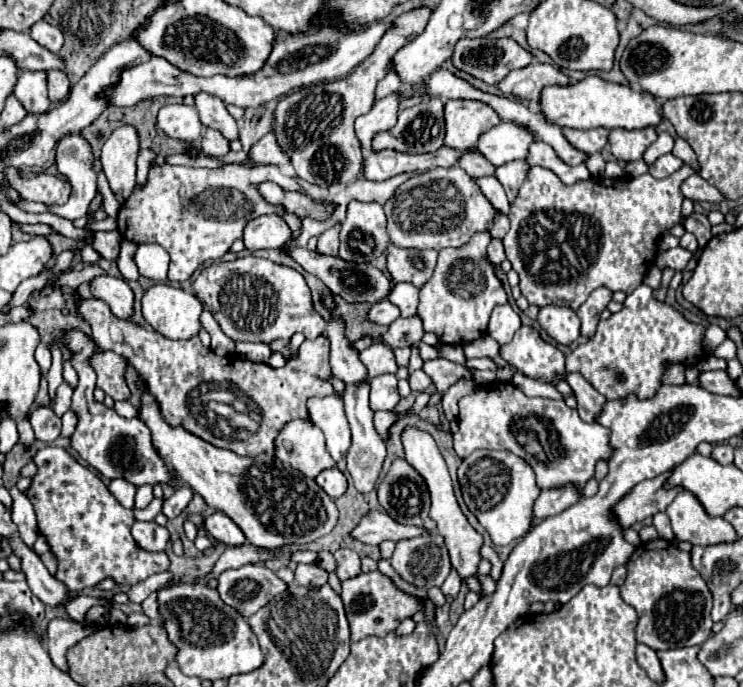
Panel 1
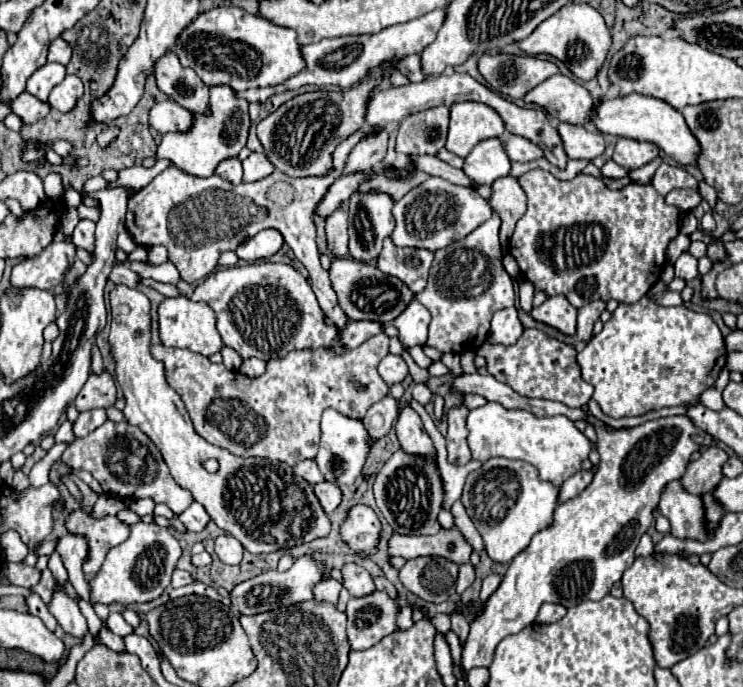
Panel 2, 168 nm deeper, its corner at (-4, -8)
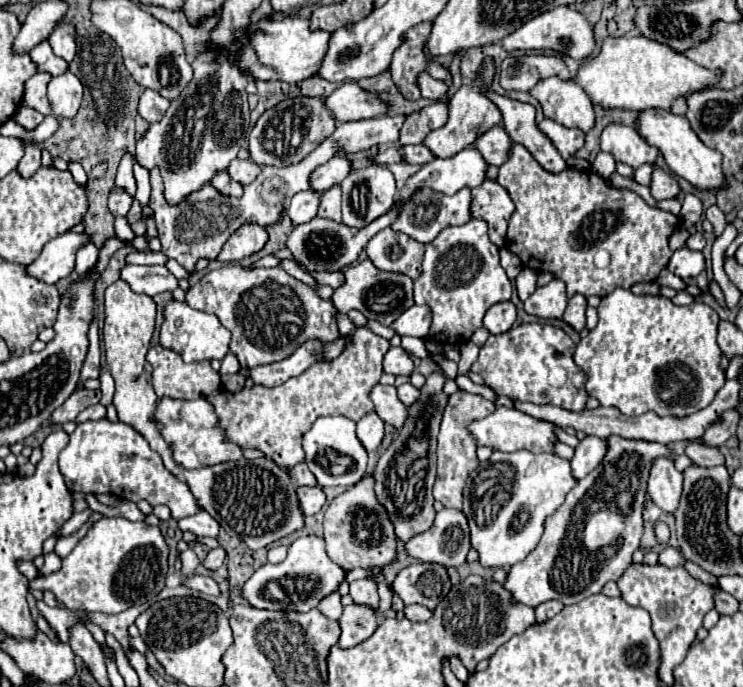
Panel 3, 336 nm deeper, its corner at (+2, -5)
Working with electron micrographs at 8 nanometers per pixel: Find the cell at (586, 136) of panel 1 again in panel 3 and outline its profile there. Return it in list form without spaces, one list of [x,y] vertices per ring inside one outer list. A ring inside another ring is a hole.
[[[543,119],[539,129],[553,141],[563,159],[573,157],[585,145],[585,133],[581,129],[563,127],[553,119]]]

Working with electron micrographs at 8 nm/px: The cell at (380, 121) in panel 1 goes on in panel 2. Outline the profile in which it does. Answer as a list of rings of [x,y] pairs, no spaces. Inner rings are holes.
[[[381,130],[379,134],[373,132],[373,136],[367,136],[353,148],[343,168],[343,174],[369,172],[371,168],[381,164],[381,160],[385,158],[385,152],[387,152],[387,130]]]

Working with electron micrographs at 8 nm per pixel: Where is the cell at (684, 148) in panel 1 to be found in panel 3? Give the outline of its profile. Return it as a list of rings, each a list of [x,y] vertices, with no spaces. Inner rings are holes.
[[[711,205],[711,207],[705,209],[705,219],[713,223],[713,227],[715,227],[715,235],[721,235],[721,233],[723,233],[727,221],[725,221],[723,211],[721,211],[717,205]]]

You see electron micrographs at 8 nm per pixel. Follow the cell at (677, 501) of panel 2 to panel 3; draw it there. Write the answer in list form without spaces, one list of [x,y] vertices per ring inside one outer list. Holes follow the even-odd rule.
[[[655,461],[649,477],[647,495],[667,515],[675,515],[683,493],[683,473],[679,473],[673,461]]]

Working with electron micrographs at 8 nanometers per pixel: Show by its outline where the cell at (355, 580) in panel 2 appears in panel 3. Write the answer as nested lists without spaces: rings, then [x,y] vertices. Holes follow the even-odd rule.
[[[371,579],[353,581],[349,585],[349,595],[353,597],[355,603],[359,603],[359,605],[371,605],[373,609],[377,609],[379,595],[377,595],[377,585]]]

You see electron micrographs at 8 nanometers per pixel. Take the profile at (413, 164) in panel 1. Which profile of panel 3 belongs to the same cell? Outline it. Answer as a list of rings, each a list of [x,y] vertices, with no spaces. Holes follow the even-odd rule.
[[[307,189],[307,191],[297,193],[291,199],[291,203],[289,203],[287,215],[293,219],[295,225],[301,225],[301,223],[311,221],[313,217],[317,217],[317,209],[319,209],[321,197],[323,197],[323,193],[321,191],[315,191],[315,189]]]

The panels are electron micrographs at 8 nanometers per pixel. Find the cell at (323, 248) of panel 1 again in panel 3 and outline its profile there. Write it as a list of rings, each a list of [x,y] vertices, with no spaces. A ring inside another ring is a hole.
[[[335,185],[323,193],[323,199],[319,205],[319,217],[331,219],[337,223],[341,221],[341,189],[339,189],[339,185]]]

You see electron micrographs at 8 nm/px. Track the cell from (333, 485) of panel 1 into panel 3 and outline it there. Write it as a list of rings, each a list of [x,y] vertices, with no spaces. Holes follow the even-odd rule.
[[[319,485],[315,487],[299,487],[299,503],[305,515],[315,515],[325,505],[325,493]]]

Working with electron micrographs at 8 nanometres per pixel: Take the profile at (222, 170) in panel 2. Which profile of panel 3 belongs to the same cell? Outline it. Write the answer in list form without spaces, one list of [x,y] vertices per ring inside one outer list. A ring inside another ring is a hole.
[[[227,169],[219,171],[219,173],[211,179],[211,183],[213,183],[213,185],[215,185],[215,189],[219,189],[223,195],[233,195],[233,197],[239,197],[239,193],[243,193],[243,187],[241,187],[237,181],[233,181],[233,179],[229,177]]]

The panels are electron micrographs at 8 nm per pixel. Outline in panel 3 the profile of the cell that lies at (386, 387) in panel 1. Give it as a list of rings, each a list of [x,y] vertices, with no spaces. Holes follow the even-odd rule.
[[[377,411],[367,413],[361,421],[357,421],[357,437],[367,451],[375,451],[383,439],[383,421]]]

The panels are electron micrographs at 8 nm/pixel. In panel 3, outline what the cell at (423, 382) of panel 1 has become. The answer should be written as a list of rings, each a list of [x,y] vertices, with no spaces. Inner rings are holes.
[[[405,383],[405,385],[397,387],[397,393],[399,393],[399,399],[409,407],[409,405],[413,405],[419,399],[419,393],[421,391],[417,387],[413,387],[411,383]]]

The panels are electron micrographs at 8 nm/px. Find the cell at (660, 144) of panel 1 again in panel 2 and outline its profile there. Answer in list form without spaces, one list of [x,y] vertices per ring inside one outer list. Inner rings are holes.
[[[657,158],[657,160],[649,162],[649,164],[647,164],[647,166],[643,166],[643,168],[631,170],[631,172],[629,172],[629,178],[631,178],[631,182],[637,182],[637,184],[649,184],[659,164],[661,164],[661,158]]]

